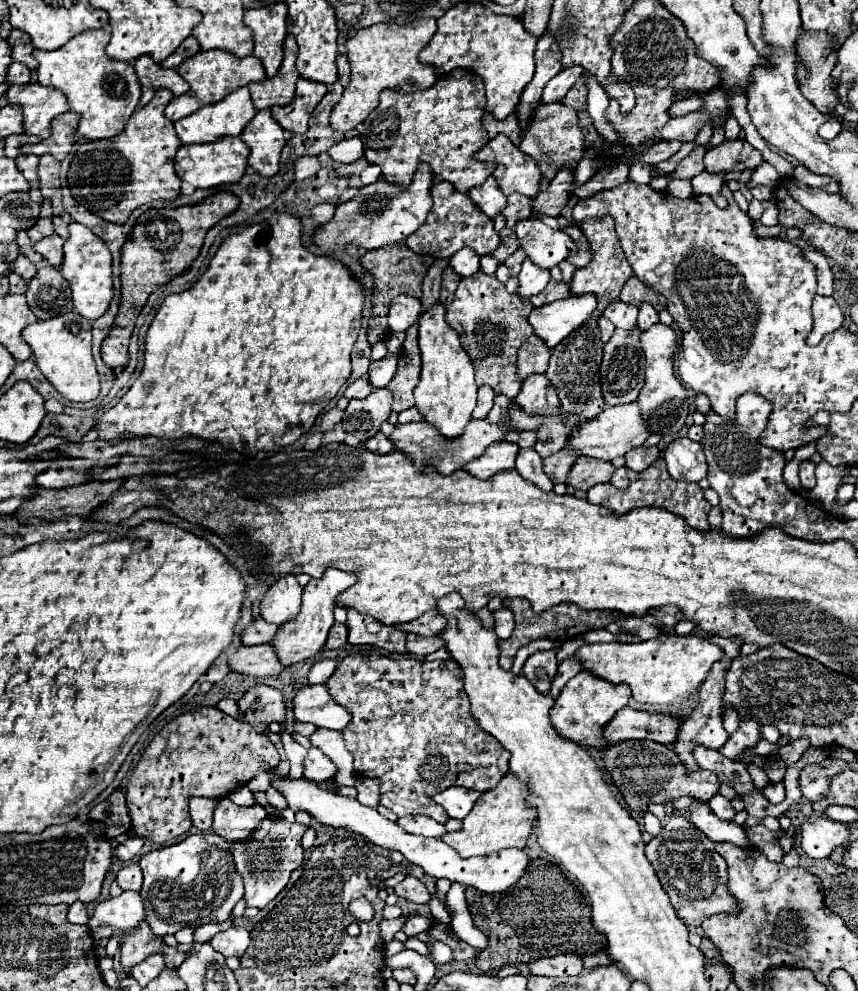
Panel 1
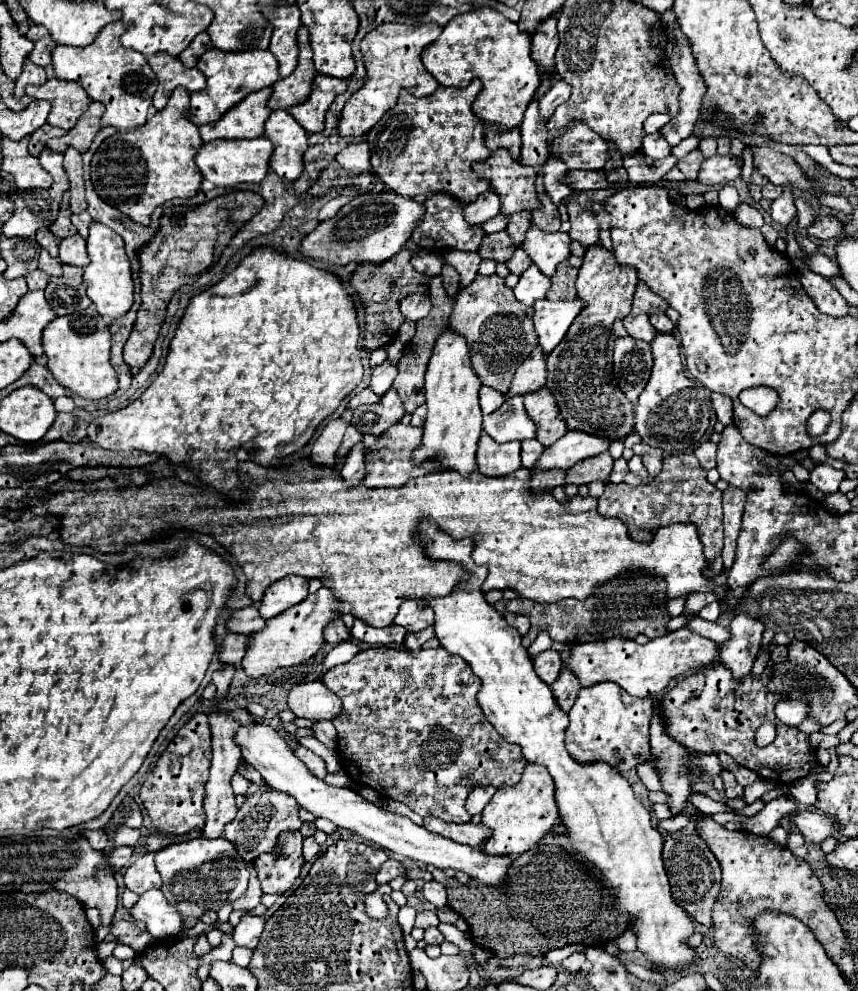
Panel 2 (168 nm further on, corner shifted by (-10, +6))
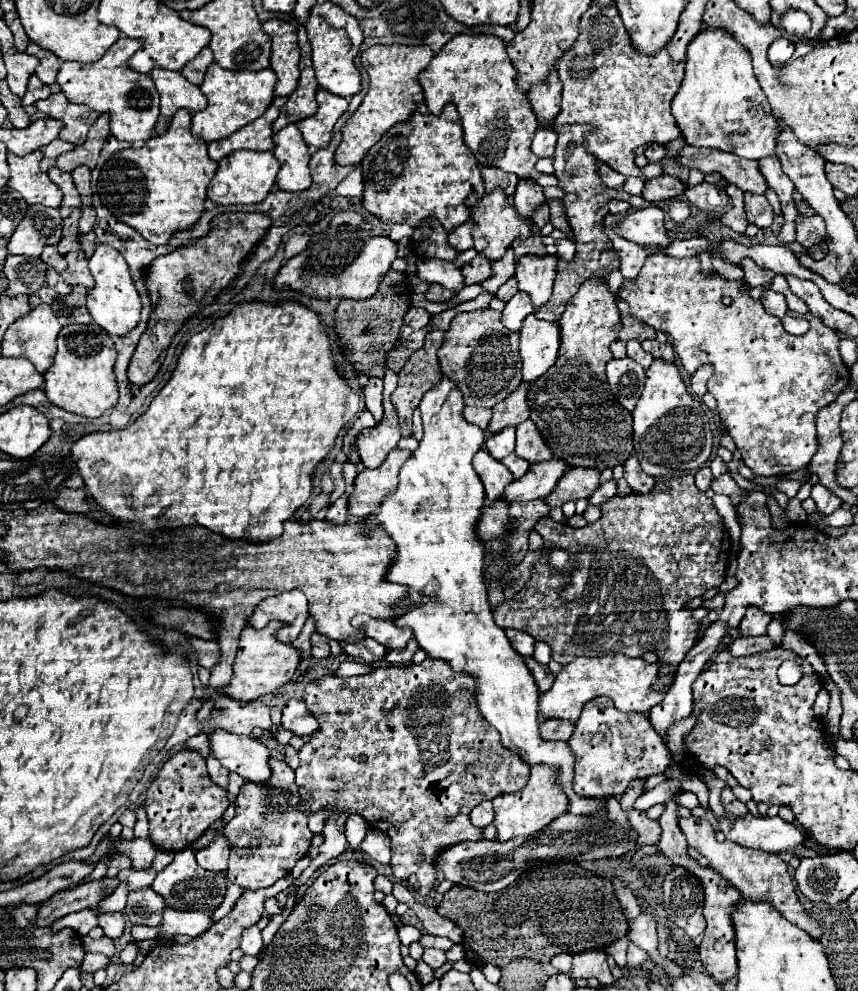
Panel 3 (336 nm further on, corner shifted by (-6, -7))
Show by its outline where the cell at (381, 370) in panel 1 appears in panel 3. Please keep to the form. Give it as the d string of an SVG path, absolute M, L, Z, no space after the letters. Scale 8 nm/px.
M369 378L369 384L363 388L365 408L373 414L377 422L383 418L383 406L381 406L381 394L383 394L383 380L381 378Z

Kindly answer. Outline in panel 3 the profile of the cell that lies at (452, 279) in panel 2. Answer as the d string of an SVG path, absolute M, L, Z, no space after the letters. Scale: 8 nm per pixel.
M431 284L427 294L425 294L425 298L429 302L449 302L453 298L453 294L447 292L447 288L443 288L441 284Z

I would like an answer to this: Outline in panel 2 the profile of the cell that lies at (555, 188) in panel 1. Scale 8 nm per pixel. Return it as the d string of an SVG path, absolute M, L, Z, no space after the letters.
M541 193L541 207L533 211L533 225L541 227L543 231L559 231L561 227L561 217L557 205L551 201L549 193Z

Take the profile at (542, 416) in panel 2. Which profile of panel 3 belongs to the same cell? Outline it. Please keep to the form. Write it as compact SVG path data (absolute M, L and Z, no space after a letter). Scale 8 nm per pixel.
M525 420L517 426L517 448L515 454L529 464L539 464L551 460L551 450L547 448L543 436L539 434L537 426L531 420Z

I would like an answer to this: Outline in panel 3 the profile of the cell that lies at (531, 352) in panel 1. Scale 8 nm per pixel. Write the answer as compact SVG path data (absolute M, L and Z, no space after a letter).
M521 384L517 392L509 394L503 402L493 406L493 416L485 436L493 436L495 432L501 432L503 428L509 428L509 426L519 426L523 420L529 418L527 388L529 384Z

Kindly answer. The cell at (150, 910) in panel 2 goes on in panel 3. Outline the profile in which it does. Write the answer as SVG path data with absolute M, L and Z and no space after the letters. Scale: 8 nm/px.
M165 908L163 924L157 930L159 930L159 936L185 934L195 938L195 936L201 936L205 930L209 930L211 924L213 924L213 912L199 912L199 910L183 912L183 910Z

